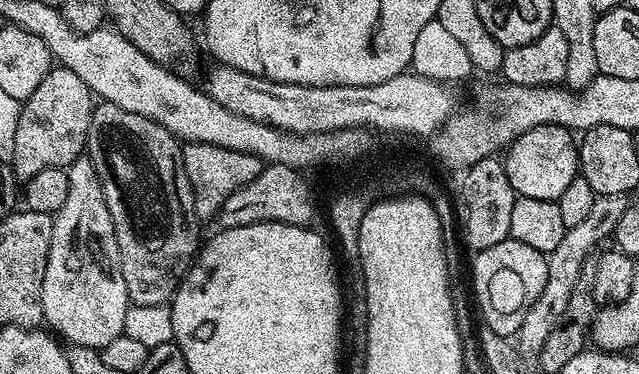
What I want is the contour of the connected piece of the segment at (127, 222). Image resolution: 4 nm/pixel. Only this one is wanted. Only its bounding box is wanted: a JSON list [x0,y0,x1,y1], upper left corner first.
[85,103,200,307]

